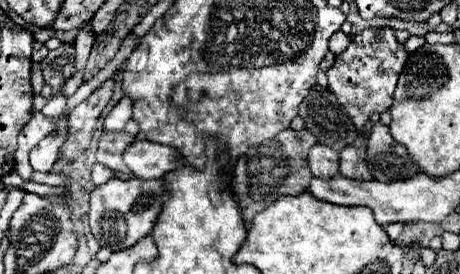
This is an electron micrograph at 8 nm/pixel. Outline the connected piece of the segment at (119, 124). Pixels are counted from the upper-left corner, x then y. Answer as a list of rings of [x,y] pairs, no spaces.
[[[123,97],[123,99],[111,109],[111,113],[105,117],[103,127],[105,127],[107,131],[123,131],[125,123],[127,123],[129,119],[131,119],[131,99]]]

